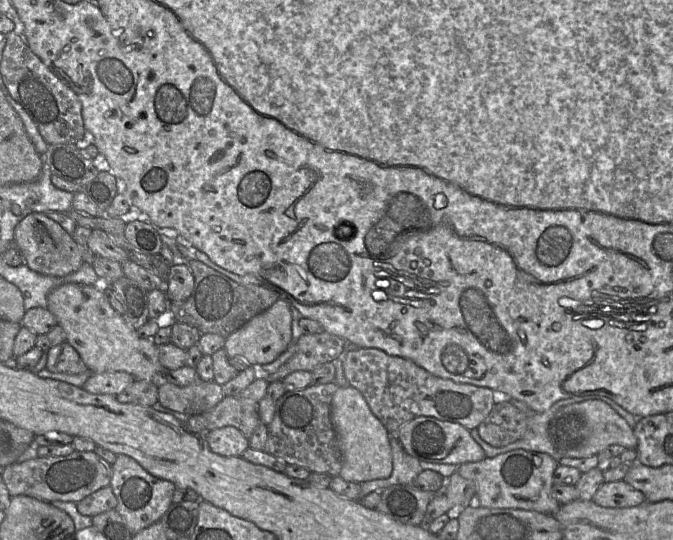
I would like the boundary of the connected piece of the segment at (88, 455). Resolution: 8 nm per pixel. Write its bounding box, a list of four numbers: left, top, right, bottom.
[1,451,112,502]

